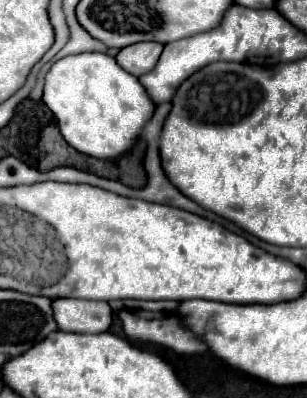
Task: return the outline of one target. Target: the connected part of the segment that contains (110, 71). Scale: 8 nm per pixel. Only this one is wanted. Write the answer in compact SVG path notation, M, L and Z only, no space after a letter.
M78 53L56 61L46 75L44 103L58 119L62 137L76 151L102 161L118 159L120 155L130 151L136 145L136 141L142 137L142 127L150 121L150 115L154 115L154 107L156 107L150 103L150 95L146 95L146 89L142 87L138 77L126 73L122 67L118 67L116 59L104 53Z

